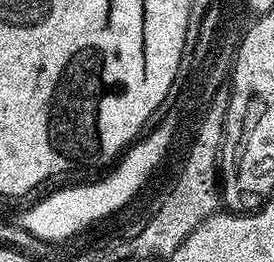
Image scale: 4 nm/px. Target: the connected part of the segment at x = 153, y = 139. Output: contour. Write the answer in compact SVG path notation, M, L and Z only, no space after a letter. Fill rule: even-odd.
M167 106L161 114L163 117L158 127L153 126L140 140L127 148L117 164L110 169L113 170L98 181L60 189L50 194L48 199L42 200L40 205L32 205L24 210L20 217L23 229L44 243L51 243L55 237L68 235L76 229L84 229L88 221L94 225L99 224L102 219L126 206L145 185L161 163L162 156L167 153L174 139L174 133L180 125L179 114L181 115L181 112L177 106Z

